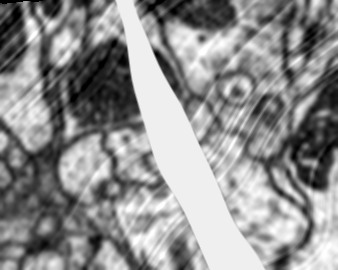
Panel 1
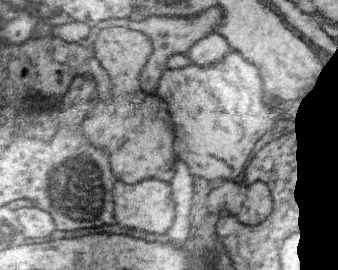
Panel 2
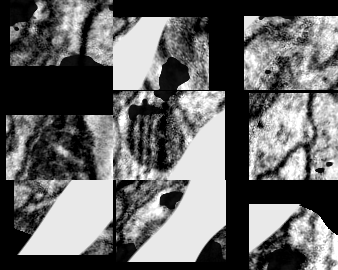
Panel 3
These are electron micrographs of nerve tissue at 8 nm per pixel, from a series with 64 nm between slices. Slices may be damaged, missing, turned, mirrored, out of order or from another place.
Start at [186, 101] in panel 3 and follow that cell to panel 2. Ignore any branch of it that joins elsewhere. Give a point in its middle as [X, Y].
[139, 130]

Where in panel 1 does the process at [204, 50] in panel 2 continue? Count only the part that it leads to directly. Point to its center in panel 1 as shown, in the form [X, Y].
[280, 178]

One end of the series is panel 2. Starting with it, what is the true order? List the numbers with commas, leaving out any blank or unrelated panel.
2, 1, 3

